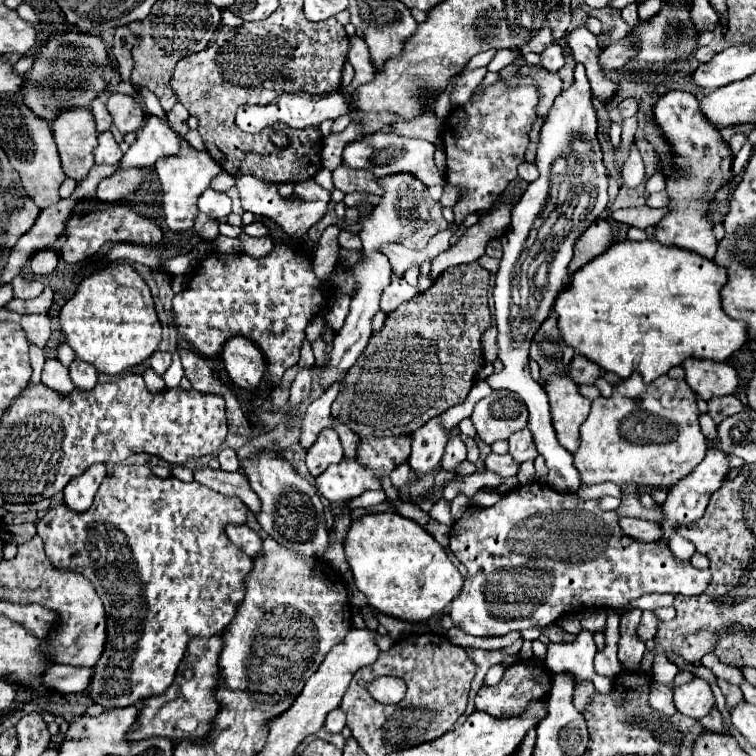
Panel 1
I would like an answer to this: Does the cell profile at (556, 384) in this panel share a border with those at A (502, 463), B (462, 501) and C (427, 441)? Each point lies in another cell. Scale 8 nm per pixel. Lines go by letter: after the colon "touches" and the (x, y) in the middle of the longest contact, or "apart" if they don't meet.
A: apart
B: apart
C: apart

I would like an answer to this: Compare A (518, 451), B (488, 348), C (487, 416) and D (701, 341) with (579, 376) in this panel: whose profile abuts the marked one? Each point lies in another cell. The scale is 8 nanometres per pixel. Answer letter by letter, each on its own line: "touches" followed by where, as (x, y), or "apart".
A: apart
B: apart
C: apart
D: touches (590, 360)

